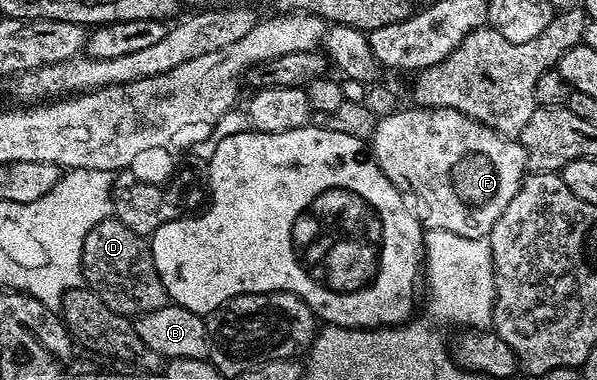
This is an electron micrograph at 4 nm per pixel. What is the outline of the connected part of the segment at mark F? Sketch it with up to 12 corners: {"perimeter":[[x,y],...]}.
{"perimeter":[[455,110],[378,119],[374,163],[421,221],[472,240],[527,173],[521,141]]}

